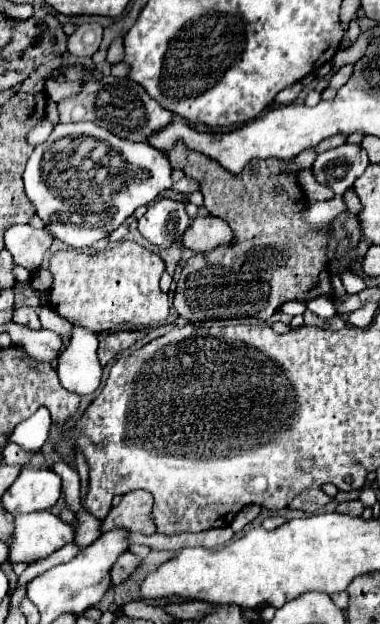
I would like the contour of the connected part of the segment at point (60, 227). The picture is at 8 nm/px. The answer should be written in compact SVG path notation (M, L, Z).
M94 122L58 124L50 138L34 148L24 170L24 186L26 196L36 208L36 214L44 220L54 238L74 248L88 248L94 242L110 236L110 232L124 224L136 208L156 202L160 192L172 186L172 166L168 156L152 148L148 142L134 144L130 140L122 140Z

